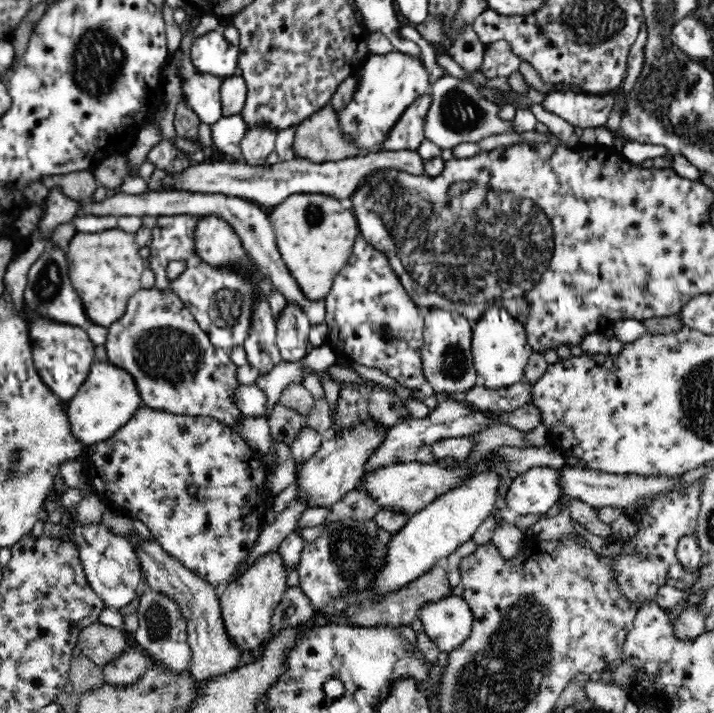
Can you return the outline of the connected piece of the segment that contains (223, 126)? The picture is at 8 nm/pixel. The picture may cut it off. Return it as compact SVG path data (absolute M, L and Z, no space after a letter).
M241 113L232 116L222 116L218 122L210 125L212 129L212 142L219 150L230 153L241 162L240 141L247 131L246 124Z

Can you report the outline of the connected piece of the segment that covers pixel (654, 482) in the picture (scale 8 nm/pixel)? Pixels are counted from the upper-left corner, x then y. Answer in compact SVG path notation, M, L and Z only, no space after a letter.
M564 464L559 468L559 483L563 494L571 496L573 499L580 499L590 507L602 509L604 507L614 507L625 511L639 498L652 496L659 492L668 492L679 482L682 476L669 478L669 476L640 476L638 474L610 474L604 471L592 469L588 466L580 467Z

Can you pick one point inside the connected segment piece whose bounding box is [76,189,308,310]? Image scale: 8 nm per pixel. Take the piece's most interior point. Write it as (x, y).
(250, 222)

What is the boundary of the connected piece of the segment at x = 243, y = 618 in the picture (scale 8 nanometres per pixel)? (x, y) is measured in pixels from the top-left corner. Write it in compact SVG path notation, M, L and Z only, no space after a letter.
M277 552L258 557L250 568L232 580L219 597L224 628L236 647L245 653L256 650L269 637L274 609L280 604L287 587L287 566Z

